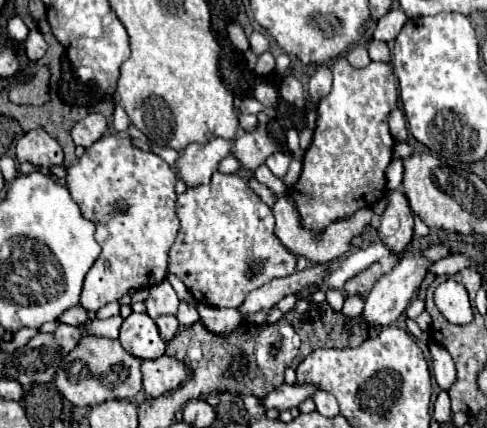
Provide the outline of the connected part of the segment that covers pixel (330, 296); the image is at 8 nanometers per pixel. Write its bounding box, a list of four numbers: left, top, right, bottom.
[326,288,344,312]

